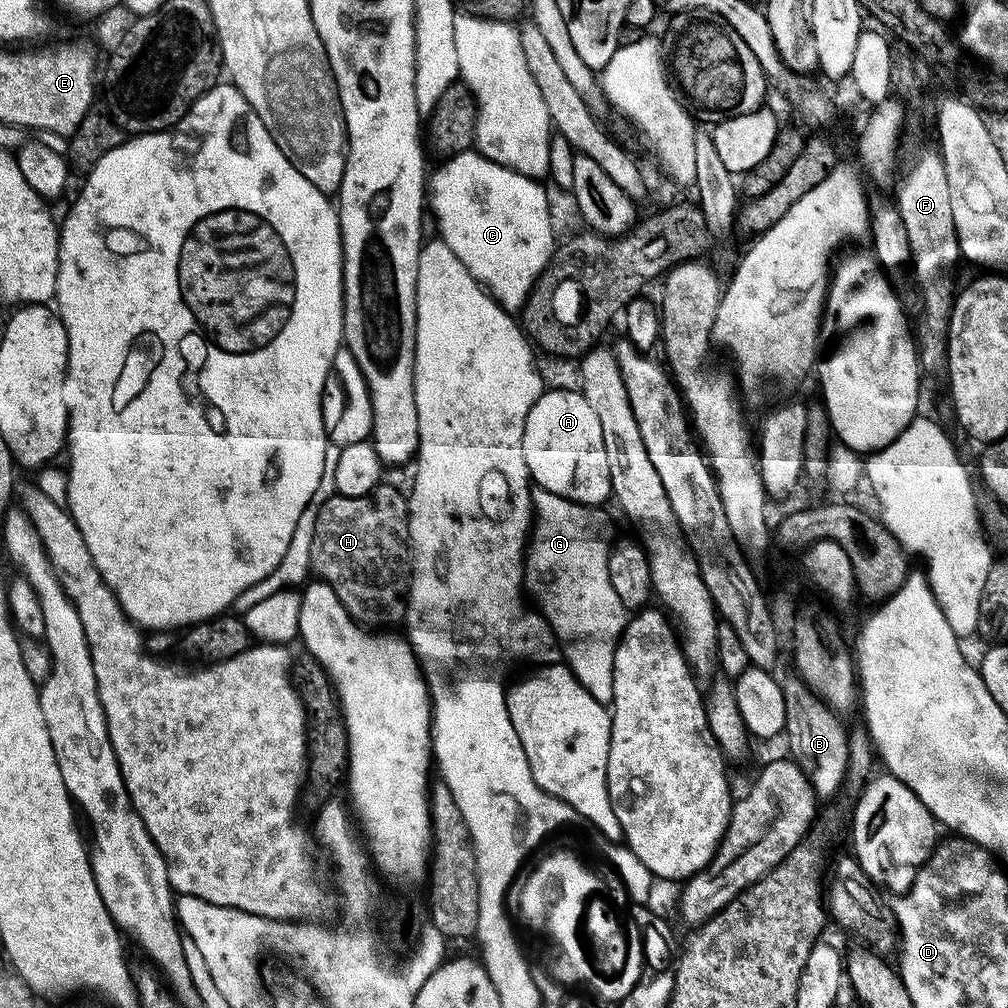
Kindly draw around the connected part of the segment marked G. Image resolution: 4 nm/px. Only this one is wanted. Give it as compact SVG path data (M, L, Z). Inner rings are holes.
M539 486L532 488L532 511L534 513L534 523L530 533L530 539L526 545L526 555L524 557L524 583L523 591L537 604L539 615L548 621L548 625L552 627L556 634L556 639L562 649L563 659L566 661L567 667L572 669L573 674L578 678L578 682L582 682L582 686L595 698L598 703L608 706L611 705L614 698L614 654L616 653L616 643L620 641L620 635L624 632L626 623L625 608L618 600L613 586L610 584L609 571L607 570L607 560L610 549L610 539L608 540L608 516L599 507L591 504L580 504L577 500L568 500L564 496L551 493Z

